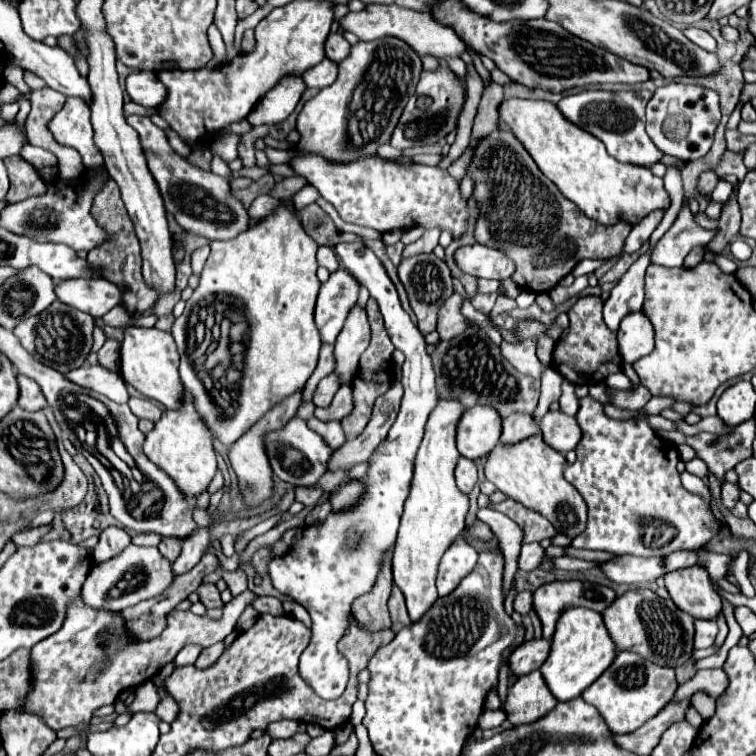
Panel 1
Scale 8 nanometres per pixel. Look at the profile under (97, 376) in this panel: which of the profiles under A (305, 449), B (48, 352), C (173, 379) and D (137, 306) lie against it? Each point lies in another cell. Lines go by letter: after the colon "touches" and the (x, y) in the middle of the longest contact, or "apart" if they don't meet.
A: apart
B: touches (75, 368)
C: touches (121, 377)
D: apart

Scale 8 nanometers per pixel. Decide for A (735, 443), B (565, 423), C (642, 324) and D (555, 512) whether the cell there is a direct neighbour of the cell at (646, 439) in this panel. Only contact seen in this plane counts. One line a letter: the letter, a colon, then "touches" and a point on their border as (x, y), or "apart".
A: touches (665, 439)
B: touches (581, 429)
C: apart
D: touches (580, 496)

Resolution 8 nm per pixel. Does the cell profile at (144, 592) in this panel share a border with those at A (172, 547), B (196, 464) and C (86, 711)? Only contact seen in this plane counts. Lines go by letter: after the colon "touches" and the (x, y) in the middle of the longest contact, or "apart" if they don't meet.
A: touches (163, 556)
B: apart
C: touches (97, 609)

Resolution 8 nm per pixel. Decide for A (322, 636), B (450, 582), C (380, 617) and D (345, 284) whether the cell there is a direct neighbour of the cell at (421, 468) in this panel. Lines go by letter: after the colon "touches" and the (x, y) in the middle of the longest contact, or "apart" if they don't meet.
A: touches (413, 474)
B: touches (438, 567)
C: touches (391, 568)
D: apart

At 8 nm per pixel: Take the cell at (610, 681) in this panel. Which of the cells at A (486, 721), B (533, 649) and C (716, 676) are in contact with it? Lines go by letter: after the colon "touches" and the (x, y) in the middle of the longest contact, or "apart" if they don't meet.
A: apart
B: apart
C: touches (674, 693)

